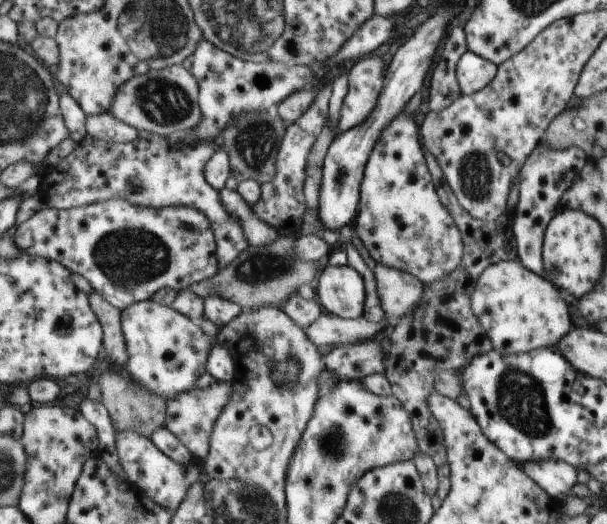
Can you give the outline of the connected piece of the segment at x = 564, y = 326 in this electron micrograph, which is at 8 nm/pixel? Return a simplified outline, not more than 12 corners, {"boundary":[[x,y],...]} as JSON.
{"boundary":[[519,260],[472,295],[493,349],[556,347],[575,327],[559,289]]}

